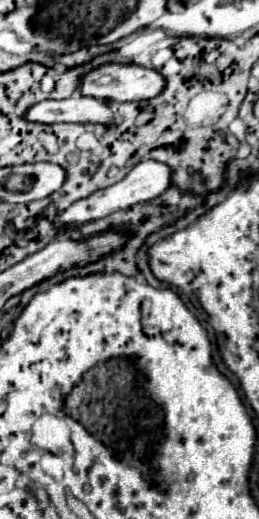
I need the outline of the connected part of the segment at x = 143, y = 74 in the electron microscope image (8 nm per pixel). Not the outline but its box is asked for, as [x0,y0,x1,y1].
[78,64,166,104]

